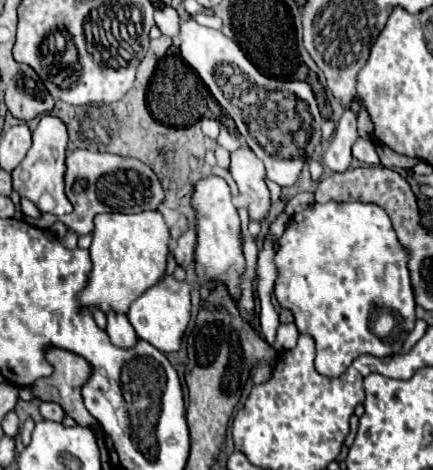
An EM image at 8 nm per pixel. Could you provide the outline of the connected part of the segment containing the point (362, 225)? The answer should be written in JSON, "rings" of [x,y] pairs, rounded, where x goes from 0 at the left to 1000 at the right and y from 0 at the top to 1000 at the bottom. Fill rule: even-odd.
{"rings":[[[764,426],[751,434],[727,430],[723,438],[704,443],[695,455],[681,455],[677,468],[667,468],[667,477],[644,511],[644,532],[635,536],[630,557],[640,566],[640,596],[630,604],[630,630],[640,634],[649,655],[663,655],[677,664],[691,711],[714,711],[727,723],[727,736],[732,736],[727,783],[737,796],[760,800],[760,804],[788,800],[806,783],[806,774],[834,753],[889,762],[889,757],[908,757],[908,753],[926,749],[926,736],[931,736],[940,711],[958,694],[958,638],[954,638],[945,570],[940,570],[945,540],[917,511],[908,477],[880,438],[834,434],[834,426],[815,426],[815,430]],[[801,515],[857,515],[857,519],[824,519],[820,570],[815,570],[815,579],[806,570],[806,583],[797,583]],[[866,647],[898,655],[903,668],[917,672],[917,694],[903,706],[903,715],[894,715],[889,723],[866,715],[852,698],[852,672],[857,672],[857,655]]]}

